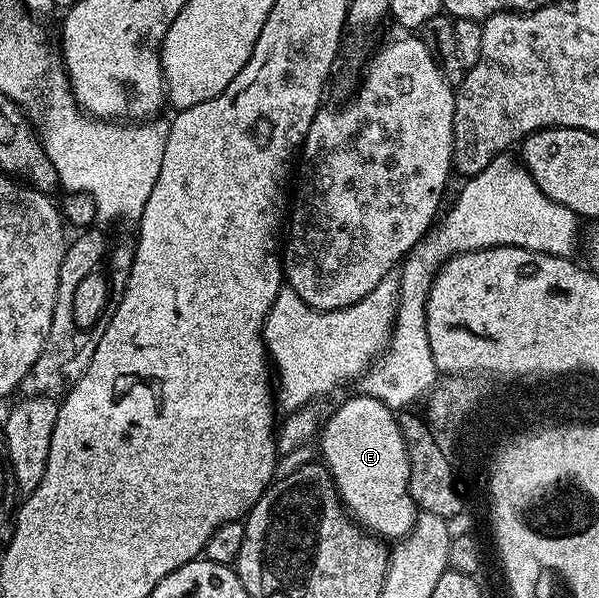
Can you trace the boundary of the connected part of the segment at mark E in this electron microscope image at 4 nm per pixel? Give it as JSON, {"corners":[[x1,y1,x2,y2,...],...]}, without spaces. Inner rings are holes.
{"corners":[[365,395,357,396,348,398,327,421,325,418,320,429,320,457,330,471,330,477,338,488,338,495,342,499,342,504,346,506,346,512,367,533,372,533,379,539,401,539,410,532,419,514,410,494,410,460,404,435,398,426,395,410,387,407,380,399,372,399]]}

